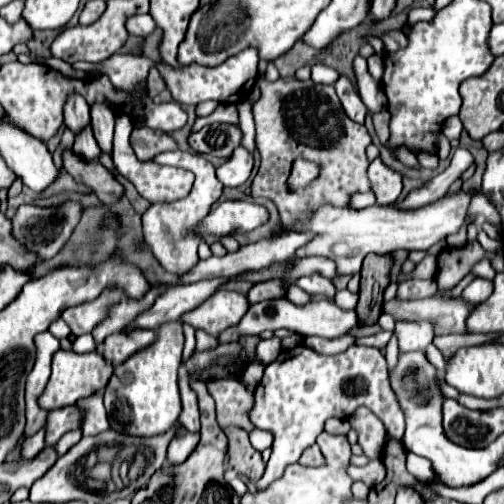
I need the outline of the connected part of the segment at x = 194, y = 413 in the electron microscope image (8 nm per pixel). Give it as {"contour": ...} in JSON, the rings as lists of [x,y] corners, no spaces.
{"contour":[[[185,370],[179,372],[179,392],[181,392],[181,416],[179,422],[189,432],[199,432],[199,408],[197,396],[189,388],[189,374]]]}

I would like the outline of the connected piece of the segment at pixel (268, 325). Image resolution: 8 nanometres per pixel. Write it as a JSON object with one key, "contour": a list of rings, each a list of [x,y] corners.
{"contour":[[[277,298],[277,300],[263,300],[259,304],[253,304],[249,308],[249,312],[243,316],[239,326],[233,326],[225,332],[221,332],[219,342],[235,342],[241,334],[261,334],[263,330],[279,330],[279,328],[287,328],[287,330],[295,330],[301,332],[303,336],[323,336],[323,338],[337,338],[347,334],[349,328],[357,326],[357,314],[355,312],[341,312],[331,300],[311,300],[309,304],[297,306],[293,302],[289,302],[287,298]]]}

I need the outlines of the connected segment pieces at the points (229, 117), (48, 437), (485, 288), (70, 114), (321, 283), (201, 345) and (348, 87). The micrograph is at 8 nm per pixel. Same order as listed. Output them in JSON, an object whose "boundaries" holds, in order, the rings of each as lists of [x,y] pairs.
{"boundaries":[[[[219,104],[209,116],[205,118],[197,118],[191,132],[197,132],[201,130],[204,126],[211,125],[213,123],[228,123],[228,124],[237,124],[237,108],[233,104]]],[[[77,404],[49,412],[45,424],[45,446],[55,446],[65,432],[79,428],[81,422],[83,422],[83,410]]],[[[475,278],[465,290],[463,290],[463,298],[471,304],[481,304],[483,300],[489,298],[489,292],[493,292],[493,282],[483,280],[483,278]]],[[[69,94],[65,106],[63,106],[63,116],[65,116],[65,126],[69,126],[75,134],[77,128],[83,128],[89,124],[89,104],[83,96],[79,94]]],[[[305,276],[301,280],[295,282],[301,290],[305,290],[309,296],[327,296],[327,298],[333,298],[335,296],[335,286],[329,278],[323,278],[323,276]]],[[[197,332],[197,350],[199,352],[205,352],[207,348],[213,350],[213,346],[217,346],[219,342],[213,340],[213,336],[209,336],[207,332]]],[[[341,76],[337,82],[335,82],[335,90],[337,90],[337,96],[347,112],[347,116],[353,120],[353,122],[359,122],[363,124],[365,122],[365,116],[367,116],[367,108],[365,104],[361,102],[353,82],[347,78],[347,76]]]]}

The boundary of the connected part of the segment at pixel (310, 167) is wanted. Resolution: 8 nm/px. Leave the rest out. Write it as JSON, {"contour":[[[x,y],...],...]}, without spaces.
{"contour":[[[297,160],[293,164],[293,172],[291,172],[291,188],[293,190],[301,190],[305,186],[309,186],[315,178],[317,178],[317,164],[307,162],[307,160]]]}

